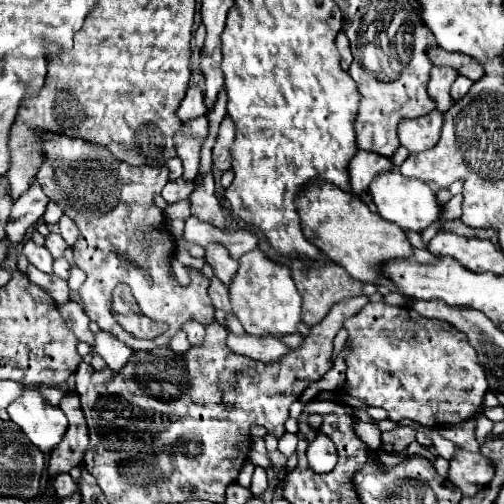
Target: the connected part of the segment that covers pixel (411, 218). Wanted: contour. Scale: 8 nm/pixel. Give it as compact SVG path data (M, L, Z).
M397 169L379 175L379 177L371 183L369 193L371 193L371 197L373 197L373 203L377 205L377 213L379 213L383 219L399 225L403 231L417 231L417 233L425 231L433 221L437 221L439 211L441 211L441 207L439 207L439 203L437 203L437 197L435 197L435 193L427 187L427 183L415 181L415 179L405 179Z

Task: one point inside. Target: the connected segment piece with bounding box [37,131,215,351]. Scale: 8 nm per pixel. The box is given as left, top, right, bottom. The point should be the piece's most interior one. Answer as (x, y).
(123, 238)

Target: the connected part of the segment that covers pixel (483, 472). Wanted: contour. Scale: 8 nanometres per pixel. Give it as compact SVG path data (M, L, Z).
M457 449L455 457L449 461L447 479L463 495L477 493L479 485L489 485L491 477L493 477L493 465L481 453L469 453Z

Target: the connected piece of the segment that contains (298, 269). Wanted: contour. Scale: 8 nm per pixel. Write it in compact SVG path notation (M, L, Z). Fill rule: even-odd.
M295 259L291 263L291 275L293 275L293 281L295 281L301 297L303 297L303 323L307 327L321 323L335 303L349 299L349 297L355 297L355 295L361 295L361 293L375 293L377 291L375 285L361 283L361 281L353 279L343 267L339 267L335 263L321 265L321 263L313 263L313 261Z

